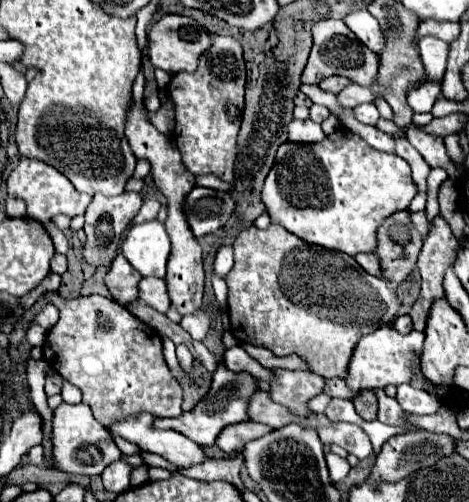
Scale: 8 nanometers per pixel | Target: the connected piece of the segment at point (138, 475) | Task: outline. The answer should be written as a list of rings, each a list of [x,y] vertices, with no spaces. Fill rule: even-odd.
[[[142,464],[142,466],[138,466],[138,468],[132,468],[130,478],[132,478],[132,480],[130,480],[132,486],[140,486],[140,484],[144,484],[144,482],[148,480],[148,466]]]

